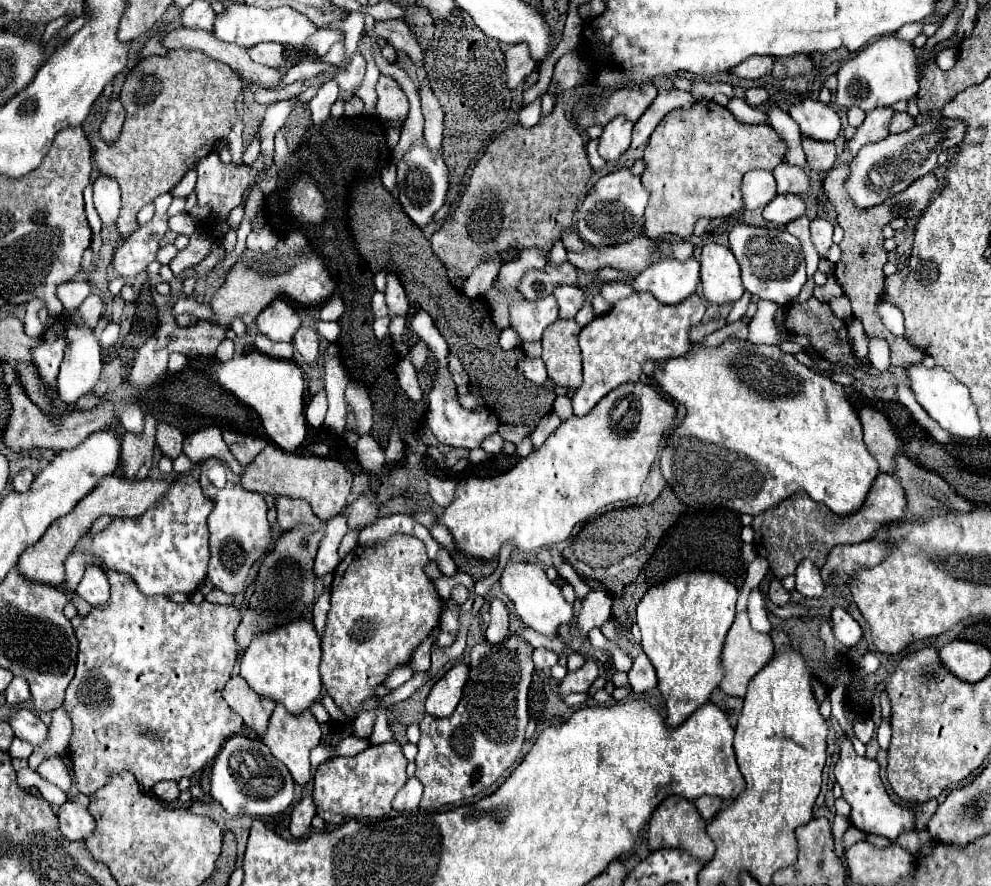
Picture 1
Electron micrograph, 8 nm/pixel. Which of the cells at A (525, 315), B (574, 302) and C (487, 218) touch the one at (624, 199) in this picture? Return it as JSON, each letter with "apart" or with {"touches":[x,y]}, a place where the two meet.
{"A":"apart","B":"apart","C":{"touches":[576,214]}}

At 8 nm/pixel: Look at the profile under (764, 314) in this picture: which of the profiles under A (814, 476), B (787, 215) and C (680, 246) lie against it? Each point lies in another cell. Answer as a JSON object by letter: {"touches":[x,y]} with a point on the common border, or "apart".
{"A":{"touches":[760,344]},"B":"apart","C":"apart"}

